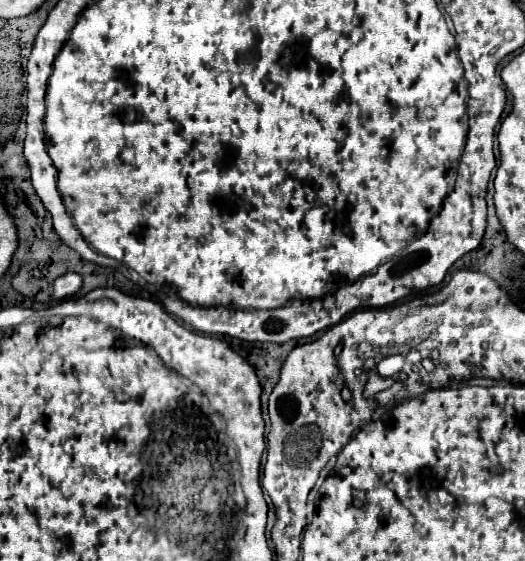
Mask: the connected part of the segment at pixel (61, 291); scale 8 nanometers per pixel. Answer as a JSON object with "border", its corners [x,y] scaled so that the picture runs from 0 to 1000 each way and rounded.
{"border":[[[122,487],[103,501],[103,533],[133,533],[156,515],[156,490],[152,487]]]}

